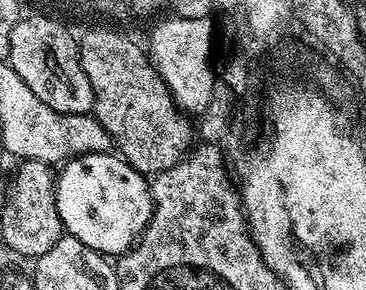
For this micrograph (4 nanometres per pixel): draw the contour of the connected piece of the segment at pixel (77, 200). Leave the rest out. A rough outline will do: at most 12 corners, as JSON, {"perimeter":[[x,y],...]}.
{"perimeter":[[120,155],[74,156],[61,226],[106,258],[140,240],[153,189]]}

